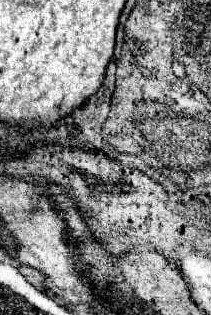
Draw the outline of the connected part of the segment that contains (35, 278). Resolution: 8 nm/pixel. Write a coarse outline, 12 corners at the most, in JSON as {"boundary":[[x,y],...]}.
{"boundary":[[22,268],[22,276],[44,292],[44,278],[38,270]]}

